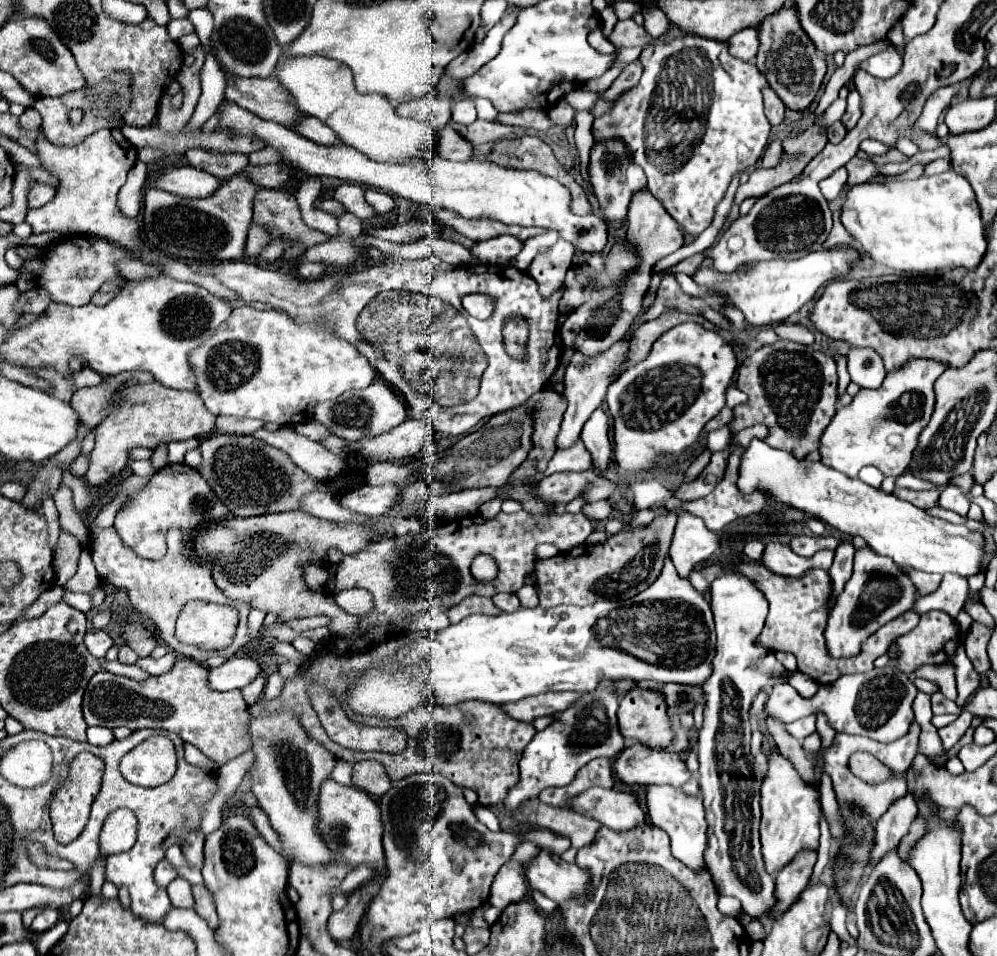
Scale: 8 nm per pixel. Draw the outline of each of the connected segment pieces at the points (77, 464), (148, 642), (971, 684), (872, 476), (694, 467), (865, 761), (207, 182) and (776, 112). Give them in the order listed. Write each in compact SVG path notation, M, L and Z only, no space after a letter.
M79 455L79 457L73 461L73 465L71 465L69 471L71 471L73 475L81 477L81 475L87 473L87 467L89 467L89 455Z
M133 621L133 623L127 623L123 627L123 637L127 641L127 645L139 655L139 657L147 657L155 647L157 647L157 641L153 639L153 635L149 631L143 629L141 623Z
M962 644L958 645L956 654L952 658L952 662L955 664L956 668L955 678L958 691L958 697L955 702L959 707L963 707L969 696L979 688L981 675L975 671Z
M863 467L861 471L859 471L859 475L857 475L861 481L865 481L865 483L869 483L869 485L873 485L873 487L881 487L881 481L883 481L883 475L881 475L881 471L877 471L875 467Z
M703 451L703 455L697 457L697 459L689 465L689 469L687 469L687 473L685 473L685 481L691 481L693 477L697 477L697 475L705 469L705 465L709 463L709 457L711 457L711 453L709 453L709 451Z
M855 753L849 759L849 769L853 769L853 775L857 775L869 785L877 785L889 779L889 769L869 753Z
M173 167L167 169L157 181L155 187L169 191L179 197L189 197L189 199L199 199L199 197L209 197L221 181L201 169L195 167Z
M771 87L763 89L763 101L765 101L765 117L769 119L769 123L773 127L781 125L785 121L785 105L777 97L777 93L773 93Z

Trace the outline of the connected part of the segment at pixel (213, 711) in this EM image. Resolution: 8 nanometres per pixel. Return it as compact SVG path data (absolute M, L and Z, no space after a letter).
M179 659L171 671L135 681L113 673L95 673L83 695L83 717L87 725L129 727L131 731L153 727L177 733L185 743L201 749L217 767L229 763L249 749L249 705L241 691L217 693L207 685L207 669L193 659Z

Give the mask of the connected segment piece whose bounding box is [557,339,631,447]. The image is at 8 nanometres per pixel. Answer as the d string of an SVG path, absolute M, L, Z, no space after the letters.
M623 339L619 343L615 343L609 351L595 355L595 357L585 357L581 353L575 353L573 359L569 359L567 367L565 367L565 399L567 399L567 411L561 423L561 431L557 435L557 447L571 447L581 433L581 427L585 425L585 421L589 419L589 415L601 407L607 387L613 383L613 379L617 379L621 367L629 361L629 343L631 339Z

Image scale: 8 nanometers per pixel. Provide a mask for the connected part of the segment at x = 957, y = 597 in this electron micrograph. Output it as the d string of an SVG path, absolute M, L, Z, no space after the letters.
M961 575L943 577L943 581L935 593L917 599L917 603L913 605L913 613L923 615L927 611L937 609L937 611L947 613L951 619L955 619L967 599L967 595L969 595L967 579L961 579Z

